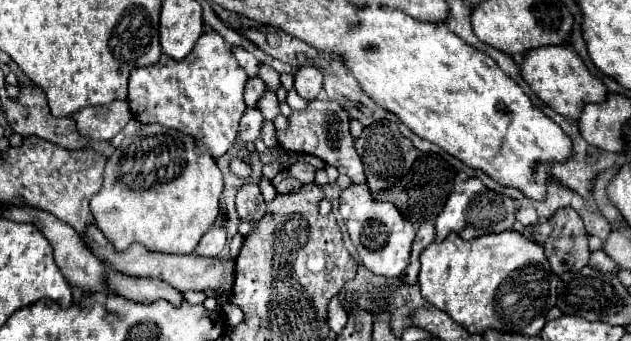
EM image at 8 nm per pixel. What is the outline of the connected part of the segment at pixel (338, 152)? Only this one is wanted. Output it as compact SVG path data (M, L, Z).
M312 100L304 112L294 112L290 116L290 128L284 132L278 132L278 140L284 150L296 152L296 154L318 156L326 164L338 168L340 174L348 174L354 184L366 184L364 166L360 162L360 156L354 150L354 140L350 136L348 124L350 124L348 114L342 106L338 106L338 102Z

